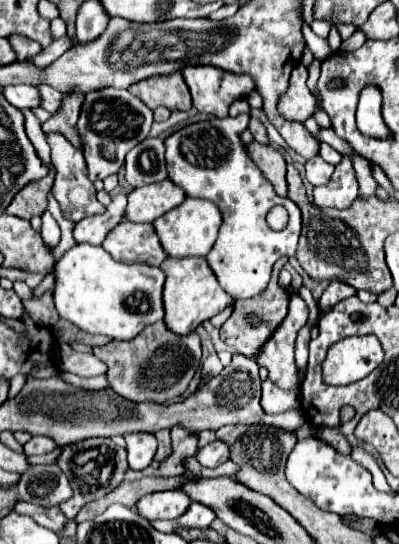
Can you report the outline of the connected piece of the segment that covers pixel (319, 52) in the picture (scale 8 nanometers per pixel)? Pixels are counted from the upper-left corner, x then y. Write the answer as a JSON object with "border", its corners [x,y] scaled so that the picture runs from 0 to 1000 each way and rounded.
{"border":[[[762,42],[757,48],[757,61],[764,77],[782,96],[789,108],[810,112],[825,105],[835,96],[830,94],[817,72],[807,72],[784,61],[777,46]]]}

